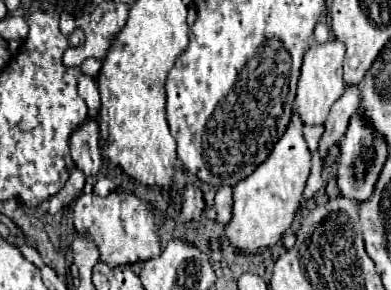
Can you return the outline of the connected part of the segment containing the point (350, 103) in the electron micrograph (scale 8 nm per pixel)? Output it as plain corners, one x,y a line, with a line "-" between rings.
347,87
345,93
341,95
341,99
335,101
335,105
331,107
329,119
325,123
325,133
319,139
319,155
321,155
321,159
325,159
329,155
329,151
331,151
331,147
337,145
343,139
343,135
347,131
347,125
349,125
349,119
351,119
353,113
357,113
359,103
361,103
359,87

